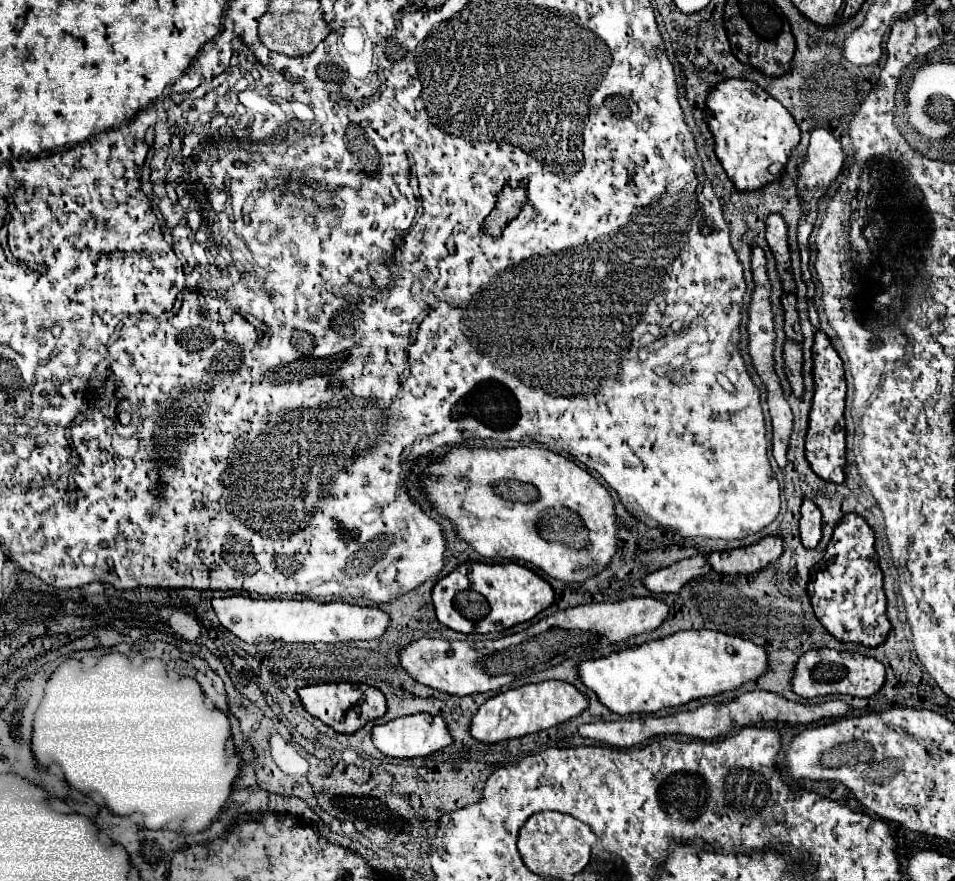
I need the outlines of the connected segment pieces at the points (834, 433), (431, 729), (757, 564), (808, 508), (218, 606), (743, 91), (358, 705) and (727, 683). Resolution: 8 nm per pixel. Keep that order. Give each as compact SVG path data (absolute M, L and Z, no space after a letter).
M817 330L815 344L813 344L813 380L815 380L815 394L813 404L809 410L809 428L805 438L805 458L811 470L827 482L841 484L845 480L843 466L845 466L845 374L843 362L839 354L833 350L829 338Z
M411 714L403 718L395 718L387 724L373 726L371 730L373 744L389 758L417 758L417 756L429 756L453 742L445 720L431 714Z
M765 536L757 544L725 552L711 552L705 558L711 564L711 568L721 574L751 574L775 562L781 556L781 552L783 552L781 538Z
M805 498L801 504L799 536L805 548L815 548L821 540L821 512L809 498Z
M245 596L213 598L213 610L219 622L247 644L265 642L349 642L377 640L385 634L389 614L379 608L363 608L345 602L317 604L313 600L251 600Z
M743 78L725 80L725 82L719 82L719 86L713 86L705 104L707 104L705 122L715 140L715 154L719 158L723 170L727 172L729 180L735 184L735 188L737 190L757 190L757 188L765 186L767 182L779 180L791 150L799 144L799 128L793 122L791 114L775 98L771 98L765 90L761 90L755 82L749 82Z
M315 684L315 686L303 686L297 688L299 700L303 704L303 708L319 718L323 724L331 726L335 732L339 734L353 734L355 730L359 730L361 726L365 726L369 720L381 718L387 710L385 704L385 696L367 684Z
M681 630L603 658L579 662L577 676L615 714L635 714L657 712L739 688L743 682L757 680L765 670L767 652L749 640L713 630Z

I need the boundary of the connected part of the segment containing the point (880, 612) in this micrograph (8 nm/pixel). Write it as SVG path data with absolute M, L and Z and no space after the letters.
M847 514L833 530L833 538L827 544L823 560L811 570L809 596L817 620L823 622L825 630L841 642L857 642L875 648L885 642L891 624L885 612L883 574L877 564L877 552L873 548L873 530L859 514Z

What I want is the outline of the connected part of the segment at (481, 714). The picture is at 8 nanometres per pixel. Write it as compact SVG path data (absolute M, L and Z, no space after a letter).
M547 680L539 684L525 684L489 698L477 714L471 718L469 732L477 742L495 744L509 738L521 738L539 730L547 730L561 722L567 722L573 716L579 716L587 708L587 696L575 686L559 680Z

